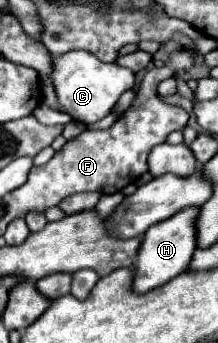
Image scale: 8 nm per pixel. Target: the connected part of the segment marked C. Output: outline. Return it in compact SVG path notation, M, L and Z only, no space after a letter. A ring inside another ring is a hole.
M74 49L62 55L52 55L52 83L60 109L74 121L92 125L112 111L124 91L134 87L134 73L118 63L104 63L88 51Z

